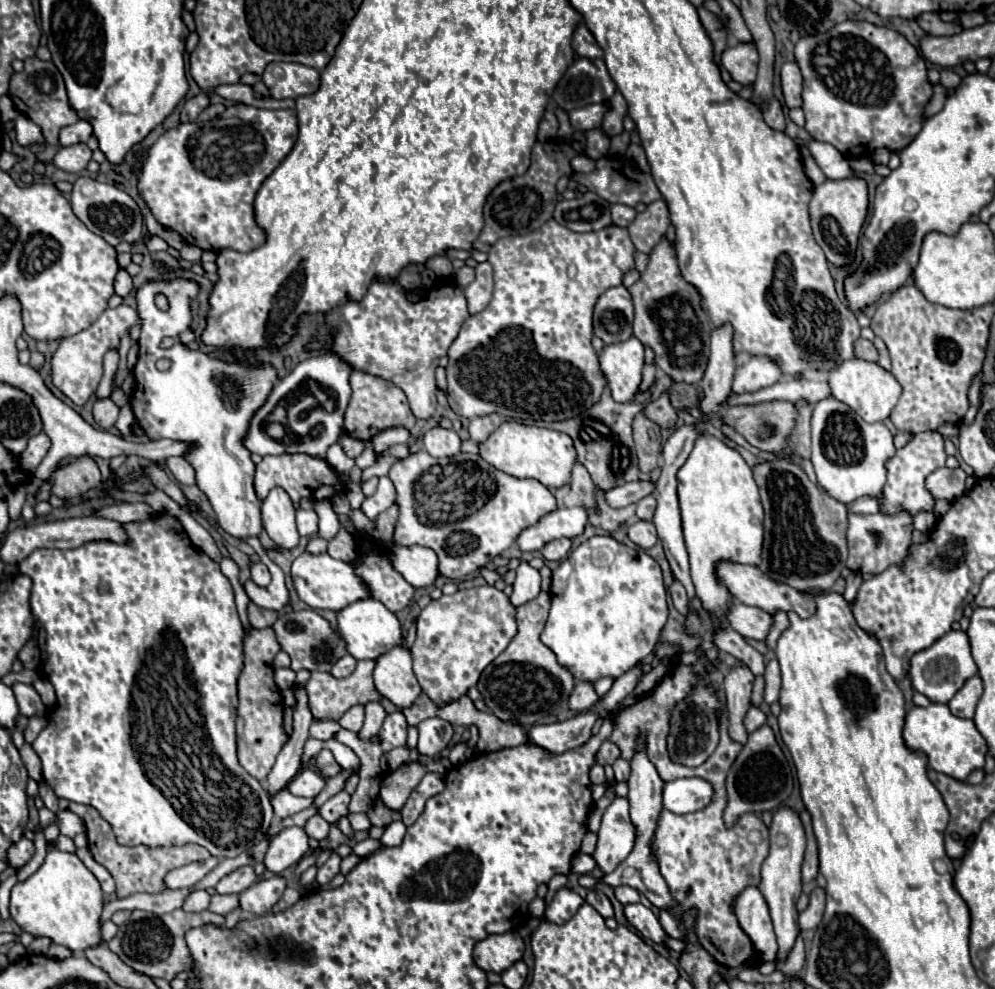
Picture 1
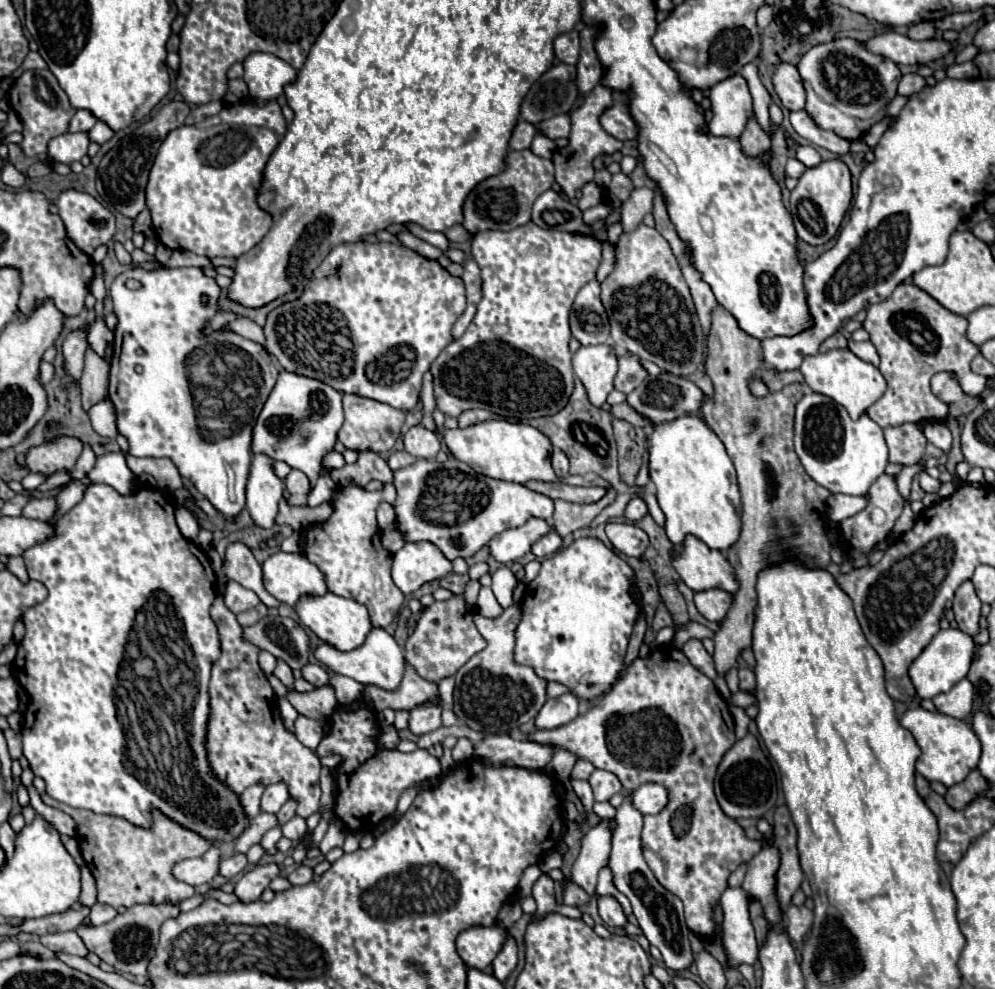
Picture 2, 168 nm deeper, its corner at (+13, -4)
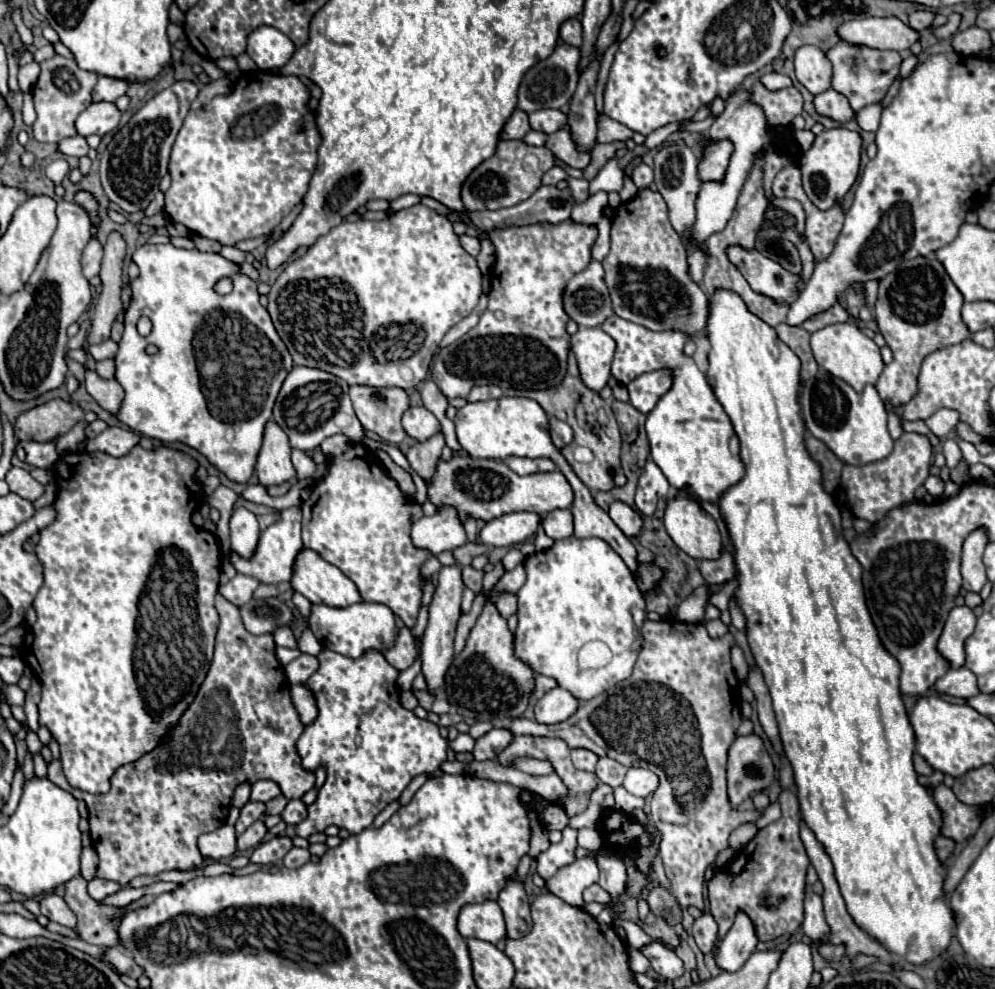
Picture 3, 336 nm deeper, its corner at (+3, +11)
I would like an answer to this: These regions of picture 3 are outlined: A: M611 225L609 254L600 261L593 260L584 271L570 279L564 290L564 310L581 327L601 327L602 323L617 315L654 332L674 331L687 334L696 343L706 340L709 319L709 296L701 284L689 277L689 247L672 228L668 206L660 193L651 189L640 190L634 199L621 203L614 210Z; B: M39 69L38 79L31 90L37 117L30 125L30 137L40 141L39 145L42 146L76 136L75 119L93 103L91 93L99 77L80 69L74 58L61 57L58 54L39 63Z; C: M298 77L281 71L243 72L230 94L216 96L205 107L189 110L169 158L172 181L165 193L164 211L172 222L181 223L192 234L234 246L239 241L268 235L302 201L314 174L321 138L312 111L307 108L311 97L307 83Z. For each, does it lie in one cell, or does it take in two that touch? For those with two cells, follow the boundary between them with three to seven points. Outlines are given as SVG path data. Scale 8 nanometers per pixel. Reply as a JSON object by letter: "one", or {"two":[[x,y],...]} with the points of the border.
{"A":{"two":[[601,262],[605,285],[609,293],[612,310],[615,314]]},"B":"one","C":"one"}

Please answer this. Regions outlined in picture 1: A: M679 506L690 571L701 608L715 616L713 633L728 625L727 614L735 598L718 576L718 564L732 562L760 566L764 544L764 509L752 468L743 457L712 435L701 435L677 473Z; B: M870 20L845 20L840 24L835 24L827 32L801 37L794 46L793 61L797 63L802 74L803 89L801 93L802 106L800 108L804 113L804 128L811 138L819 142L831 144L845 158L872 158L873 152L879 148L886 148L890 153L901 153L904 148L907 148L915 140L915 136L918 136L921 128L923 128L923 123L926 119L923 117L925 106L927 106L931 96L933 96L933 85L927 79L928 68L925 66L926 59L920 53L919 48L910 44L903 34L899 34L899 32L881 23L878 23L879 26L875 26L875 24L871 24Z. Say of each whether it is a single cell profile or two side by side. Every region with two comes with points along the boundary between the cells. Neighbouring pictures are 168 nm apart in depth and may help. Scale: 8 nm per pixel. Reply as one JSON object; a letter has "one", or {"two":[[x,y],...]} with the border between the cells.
{"A":"one","B":"one"}

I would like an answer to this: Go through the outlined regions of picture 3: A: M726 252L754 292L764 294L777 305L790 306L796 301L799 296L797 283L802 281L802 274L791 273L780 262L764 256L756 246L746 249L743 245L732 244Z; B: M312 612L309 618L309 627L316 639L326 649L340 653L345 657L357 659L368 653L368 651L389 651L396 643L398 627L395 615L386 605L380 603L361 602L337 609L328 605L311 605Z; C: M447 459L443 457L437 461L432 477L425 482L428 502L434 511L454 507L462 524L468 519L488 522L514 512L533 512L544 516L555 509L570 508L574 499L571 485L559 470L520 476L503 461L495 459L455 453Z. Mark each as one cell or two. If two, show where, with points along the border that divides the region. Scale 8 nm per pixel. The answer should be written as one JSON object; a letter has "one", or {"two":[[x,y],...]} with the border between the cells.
{"A":"one","B":"one","C":"one"}

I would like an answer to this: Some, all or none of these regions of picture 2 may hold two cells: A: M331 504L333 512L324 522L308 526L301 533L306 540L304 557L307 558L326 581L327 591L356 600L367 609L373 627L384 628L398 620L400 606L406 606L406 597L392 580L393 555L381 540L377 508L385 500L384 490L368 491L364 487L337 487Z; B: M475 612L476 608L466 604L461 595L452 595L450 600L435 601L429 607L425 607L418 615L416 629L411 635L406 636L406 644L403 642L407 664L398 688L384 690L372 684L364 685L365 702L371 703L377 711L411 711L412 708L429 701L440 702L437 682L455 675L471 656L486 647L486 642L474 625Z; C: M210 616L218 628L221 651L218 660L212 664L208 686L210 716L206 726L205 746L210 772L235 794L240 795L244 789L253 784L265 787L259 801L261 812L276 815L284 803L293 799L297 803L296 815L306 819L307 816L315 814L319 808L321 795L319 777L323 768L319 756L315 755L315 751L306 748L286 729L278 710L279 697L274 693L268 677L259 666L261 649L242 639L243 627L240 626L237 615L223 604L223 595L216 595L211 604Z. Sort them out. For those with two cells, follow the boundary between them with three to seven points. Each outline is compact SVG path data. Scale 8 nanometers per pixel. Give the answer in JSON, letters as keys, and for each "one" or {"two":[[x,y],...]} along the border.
{"A":"one","B":{"two":[[407,663],[420,675],[436,683]]},"C":{"two":[[265,787],[271,783],[282,782],[291,798]]}}

